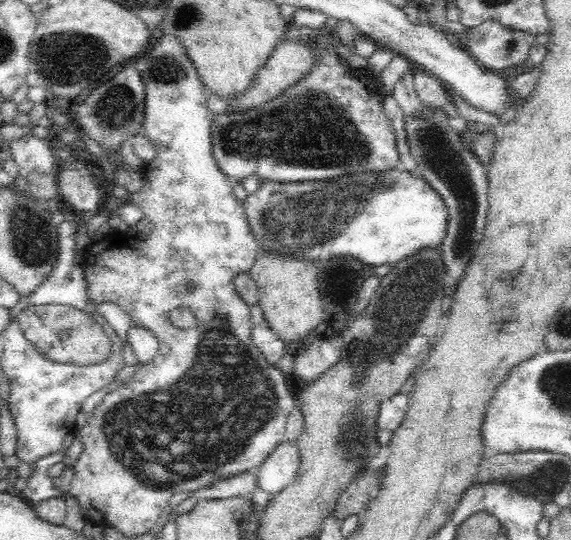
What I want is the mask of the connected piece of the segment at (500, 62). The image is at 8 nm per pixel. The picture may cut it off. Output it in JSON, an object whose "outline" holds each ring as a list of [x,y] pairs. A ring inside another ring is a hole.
{"outline":[[[486,20],[473,27],[467,38],[464,49],[487,70],[501,74],[527,63],[536,36]]]}

